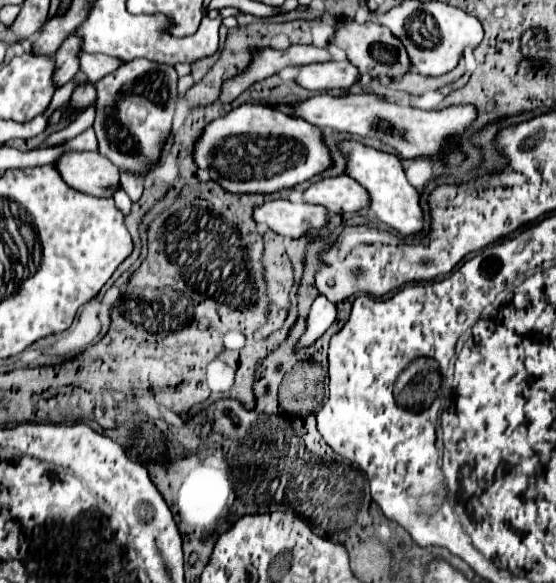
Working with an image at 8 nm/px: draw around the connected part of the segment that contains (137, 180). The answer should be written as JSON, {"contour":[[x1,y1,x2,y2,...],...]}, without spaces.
{"contour":[[124,170,120,172,120,186,130,196,132,202,140,200,144,178,146,178,146,172,144,174,134,174,134,172,124,172]]}

